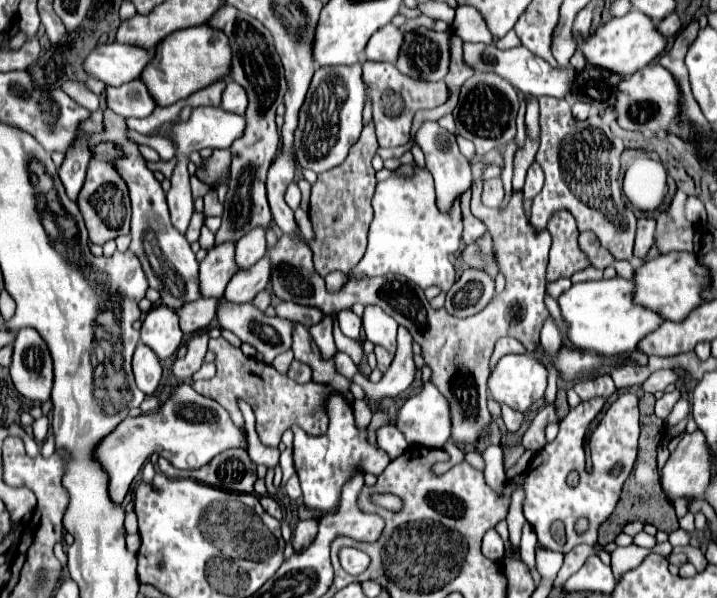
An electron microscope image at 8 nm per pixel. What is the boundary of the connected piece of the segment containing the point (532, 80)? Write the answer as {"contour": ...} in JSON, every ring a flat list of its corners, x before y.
{"contour":[[463,42,463,62,471,66,475,72,493,72,505,78,517,92,525,96,555,96,555,98,565,98,567,92,571,90,571,80,575,80,575,68,553,68,549,66,543,58,531,54,527,48,517,46,511,50,499,50,495,44,473,44,473,42]]}

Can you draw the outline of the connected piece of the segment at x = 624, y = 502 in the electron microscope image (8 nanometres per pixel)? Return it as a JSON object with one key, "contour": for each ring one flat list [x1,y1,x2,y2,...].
{"contour":[[633,386,631,388,637,396,639,396,639,408,641,408,641,436,639,436,639,458,637,458,637,464,631,472,631,476,627,478,627,484,623,484,623,490,621,490,621,500,617,502,617,508,613,510,613,516,607,518,607,522,603,522,599,526,599,538,597,542,601,546,605,544,611,544,615,540,615,536,621,532,623,524,627,522,643,522,643,524,653,524,657,526,659,530,663,532,673,532,679,528,677,524,677,518,675,518,675,508,671,504,671,500,663,494,661,486,659,486,659,474,657,474,657,466,655,466,655,450,657,450,657,444,663,436,663,430,665,430,665,424,661,418,657,418,654,413,655,396,651,393,643,392,639,386]]}

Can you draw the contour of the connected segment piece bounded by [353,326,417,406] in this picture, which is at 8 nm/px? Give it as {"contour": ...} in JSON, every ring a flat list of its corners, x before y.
{"contour":[[399,326,397,332,397,354,393,358,393,364,389,366,389,370,383,374,383,378,377,384,371,384,361,372,355,374,353,382,359,384,365,392,365,400,371,406,377,406,383,398,387,396,397,396,403,390,407,390,413,382,415,376,415,362,413,362,413,354,411,354,411,334,407,332,407,328]]}

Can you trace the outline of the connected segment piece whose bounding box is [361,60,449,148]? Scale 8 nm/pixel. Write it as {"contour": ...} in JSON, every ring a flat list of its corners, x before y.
{"contour":[[363,60,363,82,365,82,365,96,373,104,373,124,377,130,377,142,381,148,395,148,409,142,409,130,411,120,417,110,423,108,435,108,443,104,449,98,447,84,443,80,439,82,421,82,411,80,409,76,403,76,393,64,389,62,371,62]]}

